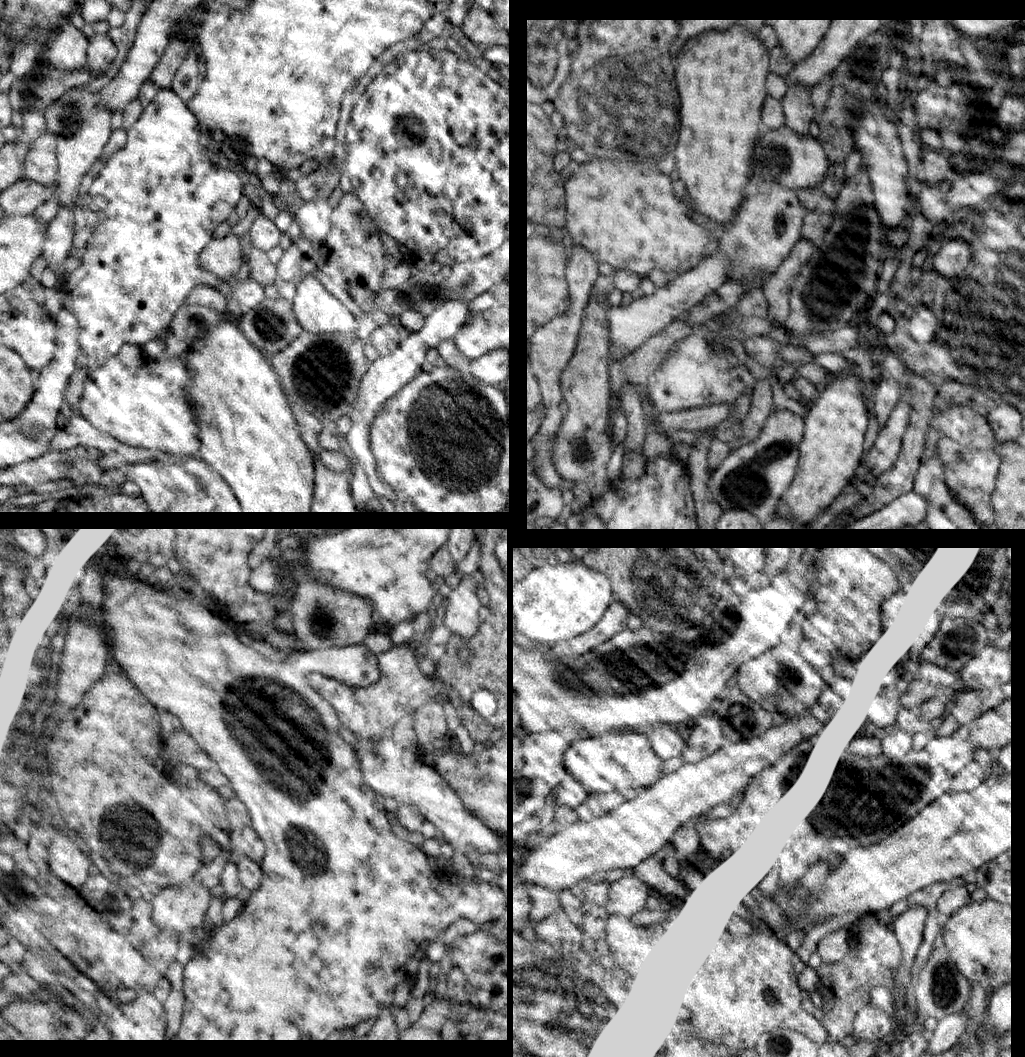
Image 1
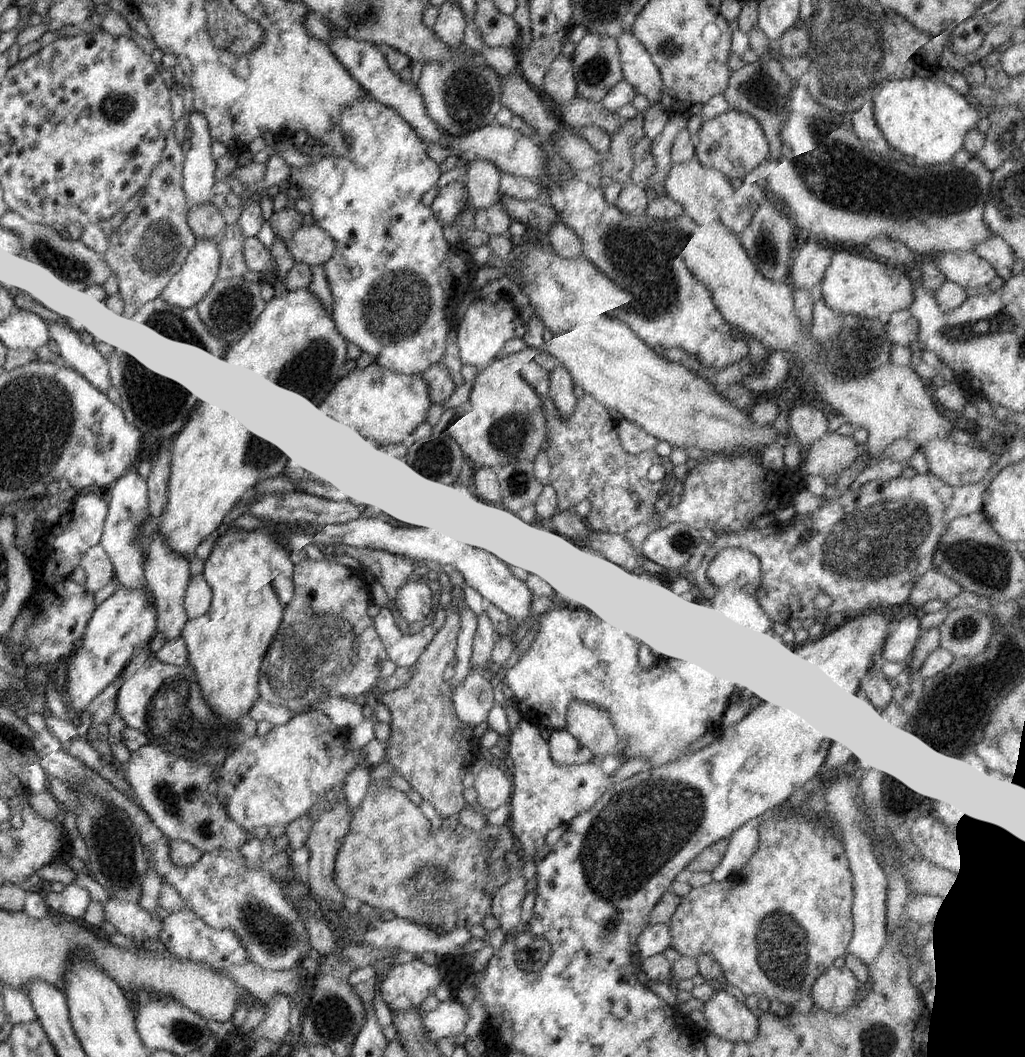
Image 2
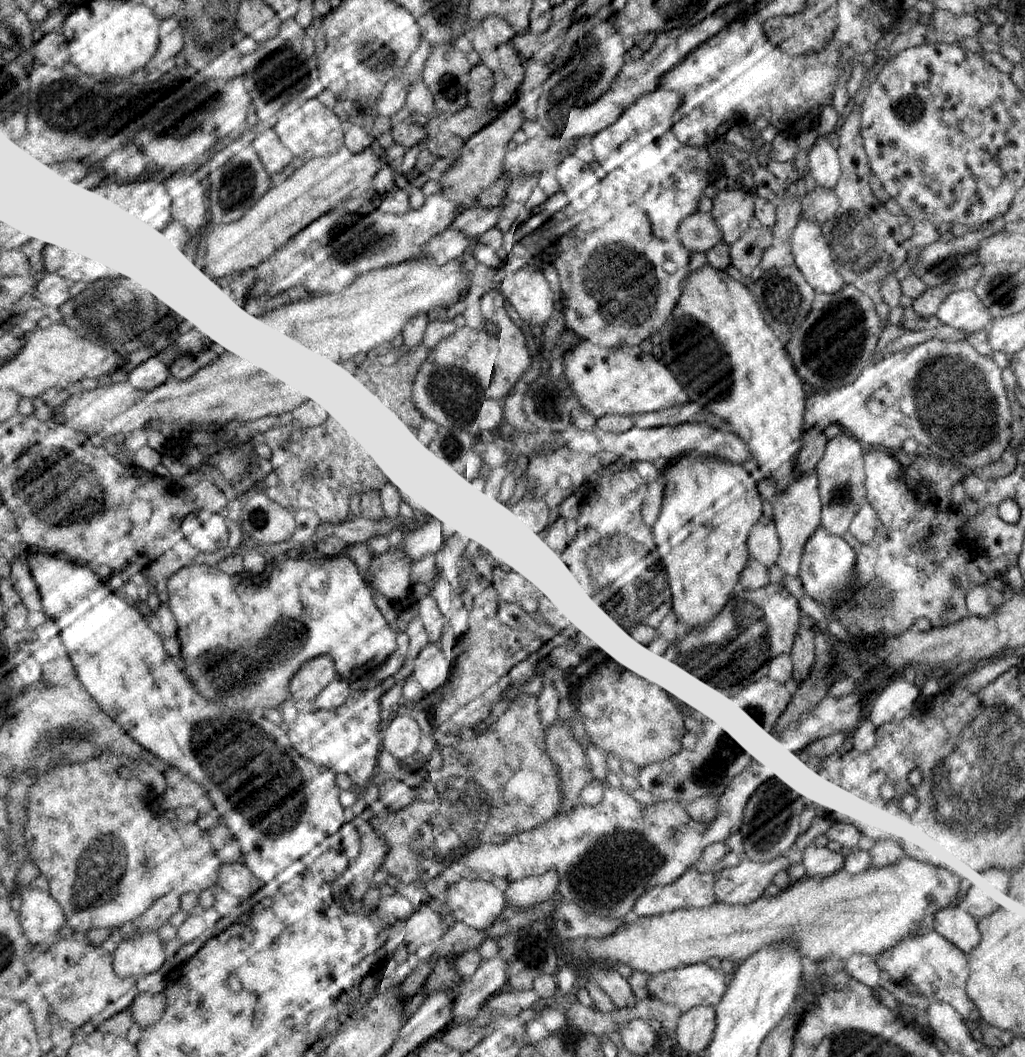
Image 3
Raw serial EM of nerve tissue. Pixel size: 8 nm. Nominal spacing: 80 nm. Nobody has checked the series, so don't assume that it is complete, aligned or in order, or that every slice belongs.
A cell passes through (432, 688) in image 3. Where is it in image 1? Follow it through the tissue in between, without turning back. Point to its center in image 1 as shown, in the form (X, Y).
(463, 616)

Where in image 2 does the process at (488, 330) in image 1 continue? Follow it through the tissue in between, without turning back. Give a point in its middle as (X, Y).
(22, 330)

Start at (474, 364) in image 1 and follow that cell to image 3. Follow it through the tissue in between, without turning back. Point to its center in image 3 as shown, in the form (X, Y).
(1008, 335)

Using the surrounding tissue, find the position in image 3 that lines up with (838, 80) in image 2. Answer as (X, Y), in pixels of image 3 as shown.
(214, 44)

